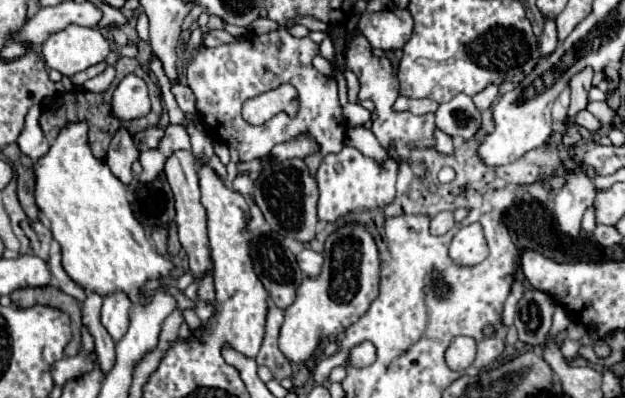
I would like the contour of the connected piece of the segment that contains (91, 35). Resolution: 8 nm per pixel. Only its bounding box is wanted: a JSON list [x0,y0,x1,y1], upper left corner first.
[43,25,109,77]

